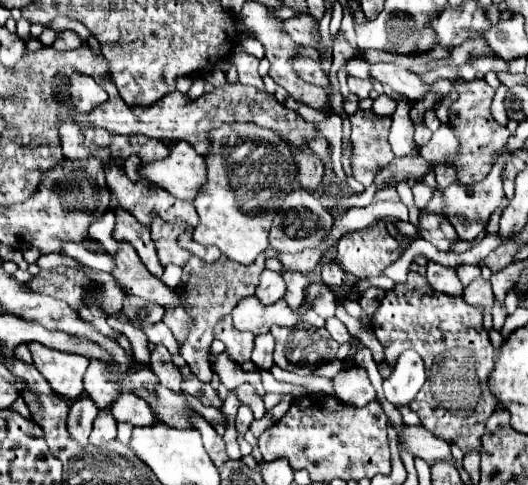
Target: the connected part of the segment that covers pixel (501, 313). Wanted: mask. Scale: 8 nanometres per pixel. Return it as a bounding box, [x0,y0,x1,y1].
[492,300,507,331]

